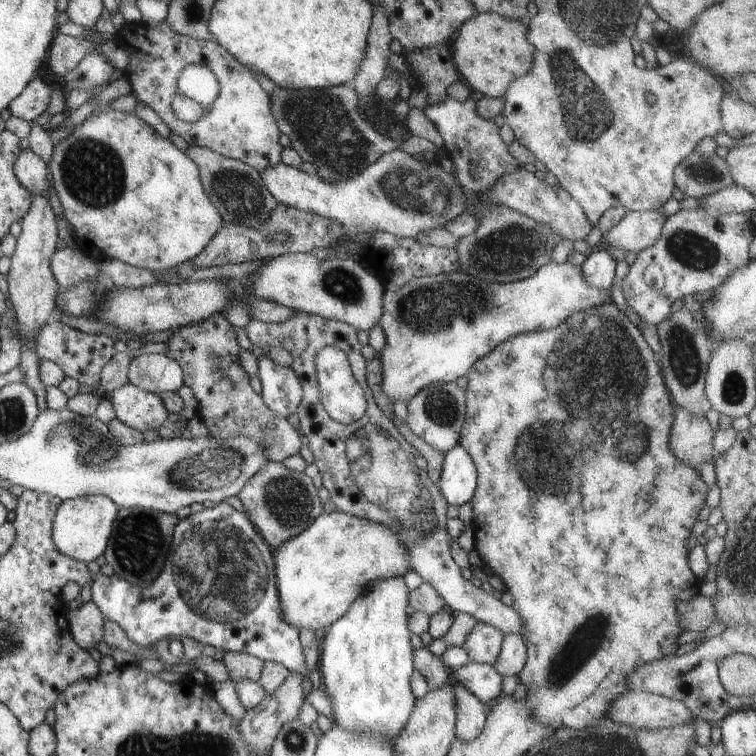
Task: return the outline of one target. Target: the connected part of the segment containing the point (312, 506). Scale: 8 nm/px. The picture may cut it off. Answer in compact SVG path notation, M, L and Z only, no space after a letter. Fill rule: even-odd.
M280 461L267 463L237 496L245 506L249 520L274 552L286 540L309 528L324 512L312 480L306 474L287 470Z

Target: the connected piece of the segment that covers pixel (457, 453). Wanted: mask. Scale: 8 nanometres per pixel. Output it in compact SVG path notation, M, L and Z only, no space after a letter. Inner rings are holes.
M460 444L445 454L437 484L448 505L460 507L471 501L477 488L476 476L476 466Z

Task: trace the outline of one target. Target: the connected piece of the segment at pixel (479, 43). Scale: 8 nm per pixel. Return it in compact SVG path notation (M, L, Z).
M477 13L460 26L458 36L454 40L455 52L452 54L452 57L456 70L480 94L489 98L504 97L508 86L516 78L526 75L531 70L535 47L528 41L527 31L526 20L508 19L495 13Z

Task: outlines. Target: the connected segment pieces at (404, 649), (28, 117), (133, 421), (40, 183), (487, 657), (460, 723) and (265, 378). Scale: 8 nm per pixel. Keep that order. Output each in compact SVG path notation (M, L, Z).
M404 576L371 581L354 600L350 609L329 627L328 634L320 643L318 670L322 671L324 684L333 702L334 725L348 731L362 733L370 730L379 735L388 735L393 741L406 725L415 700L410 678L414 672L413 647L409 630L409 592Z
M37 75L28 82L24 91L9 105L14 117L22 118L32 124L50 105L53 87L48 86L43 78Z
M131 383L116 388L110 400L118 421L130 428L144 433L146 430L157 430L167 425L169 412L164 407L160 396L145 392Z
M22 149L14 164L16 179L32 194L48 198L46 176L50 173L40 156L29 149Z
M478 621L462 646L472 661L494 665L505 634L498 628Z
M458 682L454 686L457 695L455 734L460 741L468 743L478 738L484 729L487 720L487 715L484 714L485 705Z
M268 356L259 358L257 376L262 385L262 399L278 417L289 418L297 412L303 389L291 367L279 366Z

